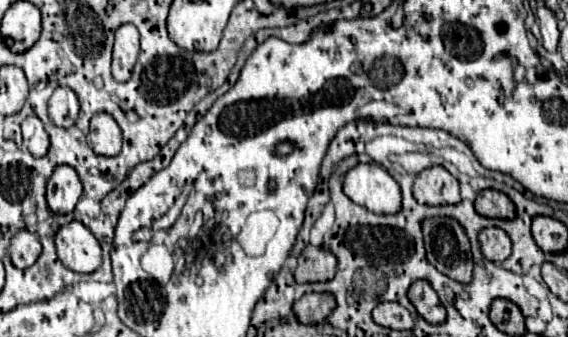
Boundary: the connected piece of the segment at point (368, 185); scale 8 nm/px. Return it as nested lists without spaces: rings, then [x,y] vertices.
[[[357,164],[345,174],[345,194],[373,214],[397,214],[401,210],[401,188],[397,180],[377,164]]]

